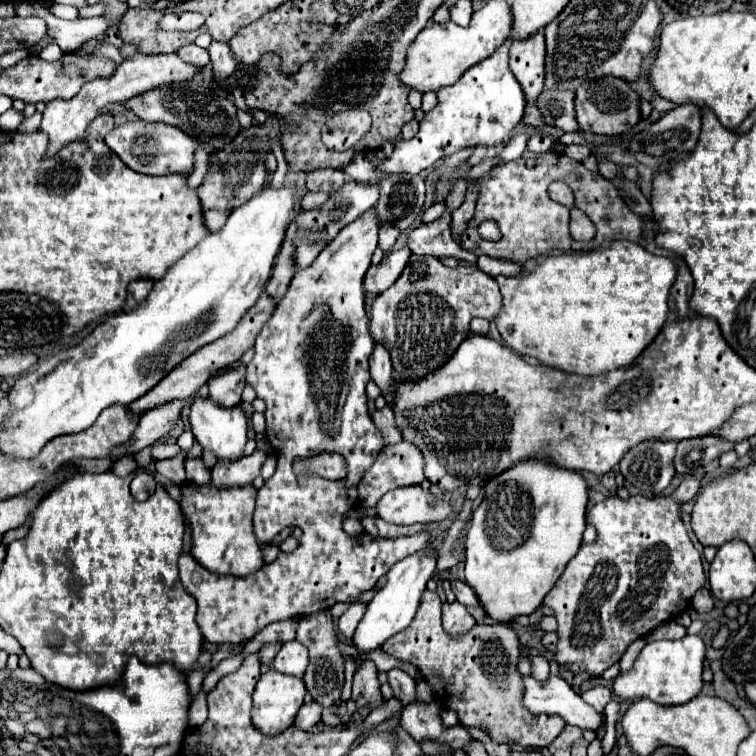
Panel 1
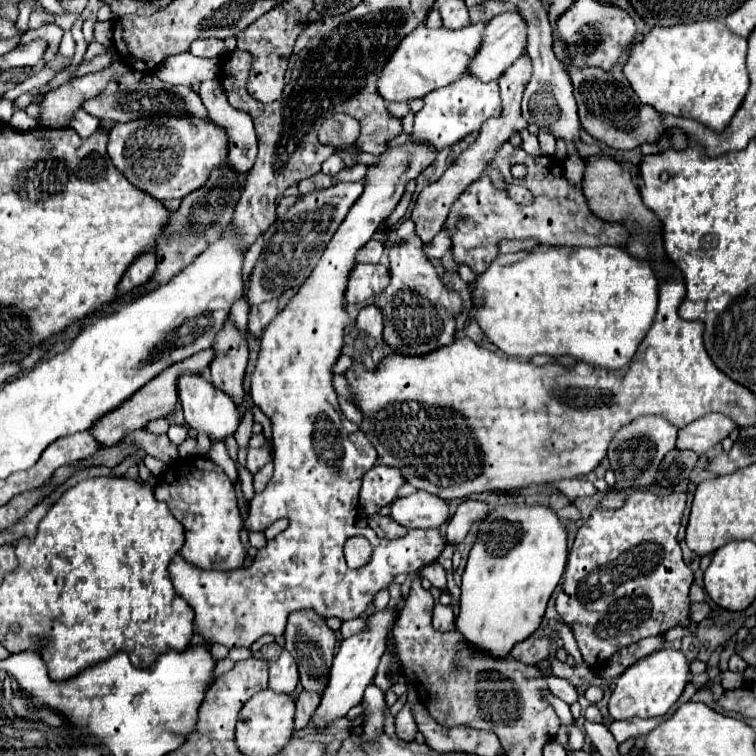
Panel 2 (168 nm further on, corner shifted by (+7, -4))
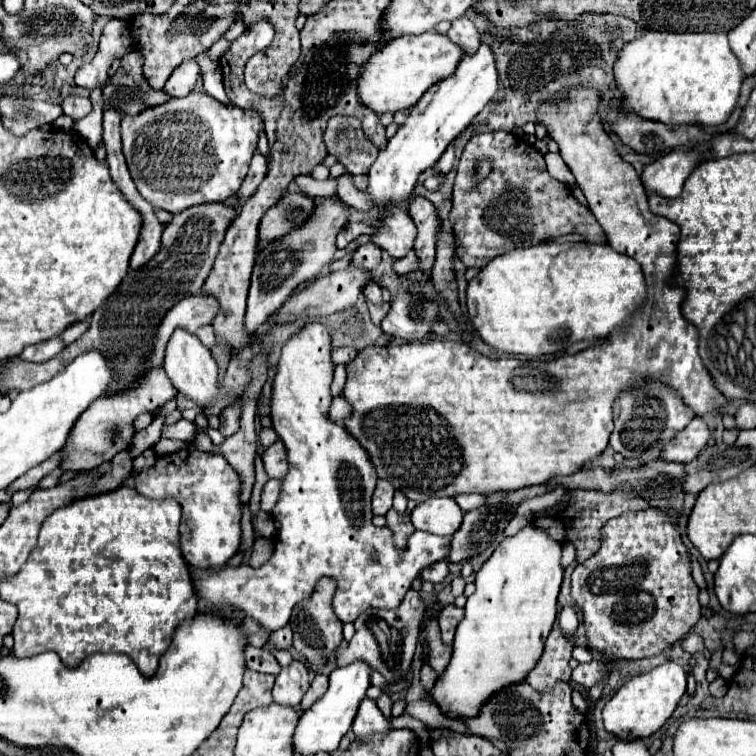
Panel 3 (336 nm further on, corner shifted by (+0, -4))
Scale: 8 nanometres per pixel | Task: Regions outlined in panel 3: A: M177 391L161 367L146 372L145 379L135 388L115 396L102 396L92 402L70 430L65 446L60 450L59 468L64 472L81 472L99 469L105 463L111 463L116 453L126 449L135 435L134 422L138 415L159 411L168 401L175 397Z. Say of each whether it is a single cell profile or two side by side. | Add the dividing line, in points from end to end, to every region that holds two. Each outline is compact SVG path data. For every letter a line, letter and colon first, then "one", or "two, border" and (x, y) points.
A: one

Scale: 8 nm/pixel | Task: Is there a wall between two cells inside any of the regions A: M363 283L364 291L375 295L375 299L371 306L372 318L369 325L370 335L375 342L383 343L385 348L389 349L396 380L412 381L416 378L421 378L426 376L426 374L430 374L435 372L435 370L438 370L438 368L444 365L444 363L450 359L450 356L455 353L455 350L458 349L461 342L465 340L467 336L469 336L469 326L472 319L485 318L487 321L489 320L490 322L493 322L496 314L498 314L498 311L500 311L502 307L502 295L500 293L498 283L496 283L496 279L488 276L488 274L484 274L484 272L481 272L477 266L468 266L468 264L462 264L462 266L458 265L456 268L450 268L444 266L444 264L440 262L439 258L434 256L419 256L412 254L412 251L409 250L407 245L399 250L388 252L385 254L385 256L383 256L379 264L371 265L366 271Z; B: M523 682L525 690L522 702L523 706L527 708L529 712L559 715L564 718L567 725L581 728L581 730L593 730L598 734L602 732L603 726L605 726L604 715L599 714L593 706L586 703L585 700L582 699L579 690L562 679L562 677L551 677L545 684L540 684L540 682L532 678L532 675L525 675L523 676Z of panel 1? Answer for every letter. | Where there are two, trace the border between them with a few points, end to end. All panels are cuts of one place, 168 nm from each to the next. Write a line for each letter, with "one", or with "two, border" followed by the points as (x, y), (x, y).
A: two, border (412, 254), (393, 283), (375, 295)
B: one

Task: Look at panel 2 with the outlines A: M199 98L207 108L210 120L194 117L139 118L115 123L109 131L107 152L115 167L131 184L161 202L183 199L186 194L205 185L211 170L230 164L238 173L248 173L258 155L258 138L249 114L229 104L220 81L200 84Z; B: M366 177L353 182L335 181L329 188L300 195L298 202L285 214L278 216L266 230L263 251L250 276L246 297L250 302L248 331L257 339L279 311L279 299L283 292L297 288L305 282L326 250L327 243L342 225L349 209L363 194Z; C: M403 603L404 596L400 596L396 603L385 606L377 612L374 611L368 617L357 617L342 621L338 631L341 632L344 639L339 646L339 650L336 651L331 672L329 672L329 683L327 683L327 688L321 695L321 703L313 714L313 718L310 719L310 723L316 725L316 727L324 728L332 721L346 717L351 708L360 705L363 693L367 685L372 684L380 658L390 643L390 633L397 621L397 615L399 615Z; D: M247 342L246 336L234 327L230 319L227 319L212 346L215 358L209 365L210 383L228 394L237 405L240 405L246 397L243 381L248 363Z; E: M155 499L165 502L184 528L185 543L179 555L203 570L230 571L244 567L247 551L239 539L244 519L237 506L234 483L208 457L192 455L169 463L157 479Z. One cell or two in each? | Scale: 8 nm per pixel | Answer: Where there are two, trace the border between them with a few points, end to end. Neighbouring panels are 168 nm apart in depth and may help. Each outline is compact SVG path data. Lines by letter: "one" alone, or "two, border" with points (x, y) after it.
A: two, border (210, 118), (226, 136), (226, 159), (228, 162)
B: two, border (277, 298), (274, 297), (250, 305)
C: two, border (366, 617), (365, 623), (360, 630), (344, 638)
D: one
E: one

